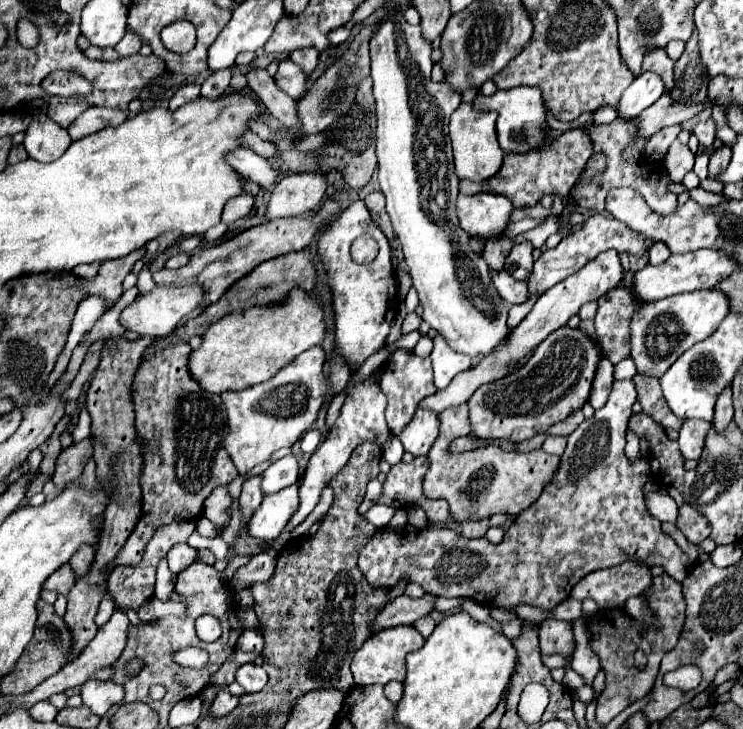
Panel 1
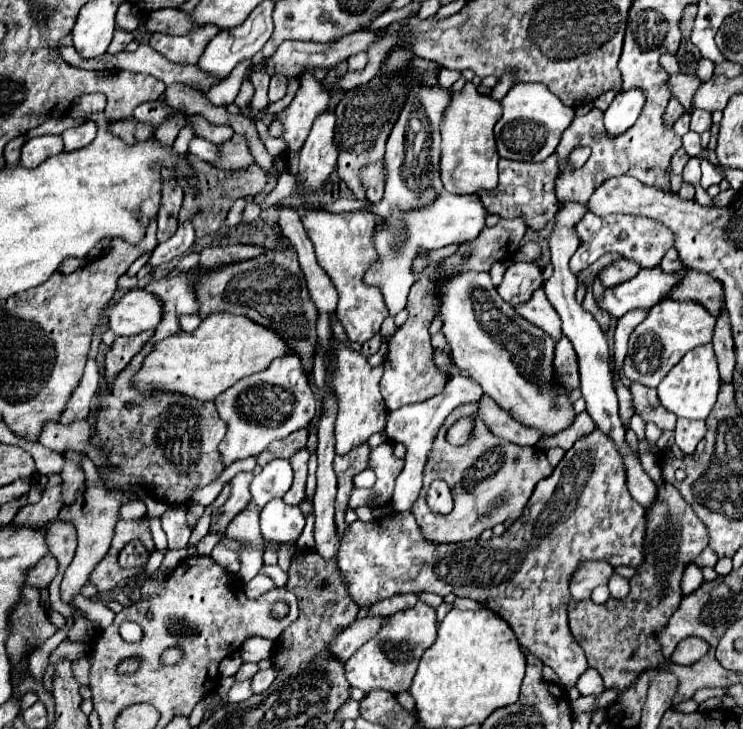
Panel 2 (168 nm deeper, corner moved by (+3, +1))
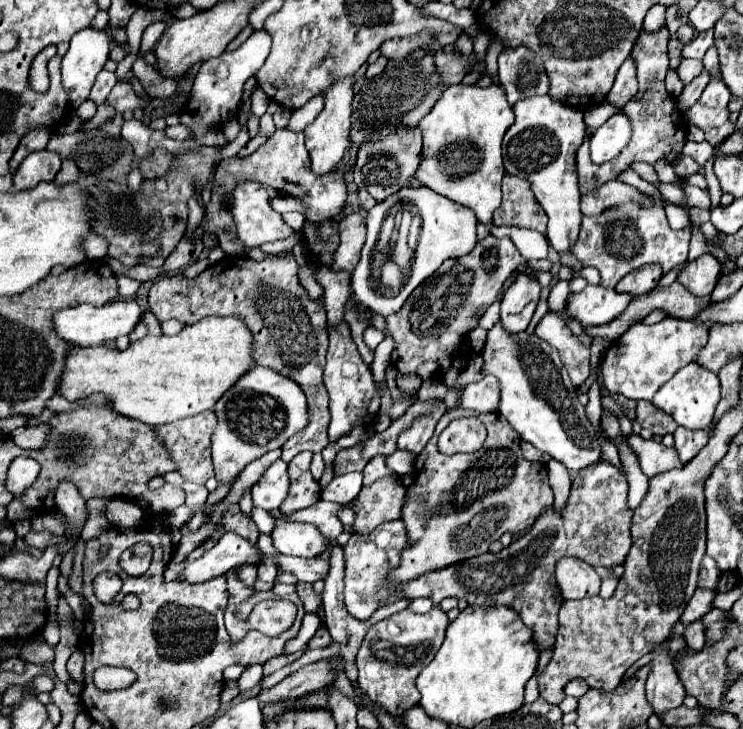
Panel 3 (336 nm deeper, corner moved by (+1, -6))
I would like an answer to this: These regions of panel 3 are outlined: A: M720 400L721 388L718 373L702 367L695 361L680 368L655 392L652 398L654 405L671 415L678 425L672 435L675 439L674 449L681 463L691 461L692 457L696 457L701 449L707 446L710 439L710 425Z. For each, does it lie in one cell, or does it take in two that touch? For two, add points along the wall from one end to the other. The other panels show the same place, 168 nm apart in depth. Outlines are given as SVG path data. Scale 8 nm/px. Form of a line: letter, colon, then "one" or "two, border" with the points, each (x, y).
A: two, border (678, 426), (694, 429), (709, 430)

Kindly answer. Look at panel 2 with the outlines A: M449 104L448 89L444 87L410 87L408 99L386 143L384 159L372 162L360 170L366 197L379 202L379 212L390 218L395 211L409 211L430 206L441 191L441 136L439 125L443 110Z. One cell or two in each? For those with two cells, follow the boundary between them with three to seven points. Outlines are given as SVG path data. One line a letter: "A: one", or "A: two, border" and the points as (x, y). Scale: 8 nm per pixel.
A: two, border (384, 159), (384, 190), (380, 201)

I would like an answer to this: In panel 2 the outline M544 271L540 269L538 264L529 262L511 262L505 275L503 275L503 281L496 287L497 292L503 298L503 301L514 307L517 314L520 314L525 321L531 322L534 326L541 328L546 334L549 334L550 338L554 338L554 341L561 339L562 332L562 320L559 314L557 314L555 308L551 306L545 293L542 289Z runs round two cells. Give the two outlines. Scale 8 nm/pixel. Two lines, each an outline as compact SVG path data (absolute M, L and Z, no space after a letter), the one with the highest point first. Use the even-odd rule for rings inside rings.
M511 262L503 281L496 287L497 292L513 307L527 303L533 296L534 291L543 286L544 271L540 269L538 264L529 262Z
M542 288L534 291L532 298L527 303L514 307L517 314L520 314L525 321L531 322L534 326L541 328L554 341L561 339L562 320L555 308L551 306Z

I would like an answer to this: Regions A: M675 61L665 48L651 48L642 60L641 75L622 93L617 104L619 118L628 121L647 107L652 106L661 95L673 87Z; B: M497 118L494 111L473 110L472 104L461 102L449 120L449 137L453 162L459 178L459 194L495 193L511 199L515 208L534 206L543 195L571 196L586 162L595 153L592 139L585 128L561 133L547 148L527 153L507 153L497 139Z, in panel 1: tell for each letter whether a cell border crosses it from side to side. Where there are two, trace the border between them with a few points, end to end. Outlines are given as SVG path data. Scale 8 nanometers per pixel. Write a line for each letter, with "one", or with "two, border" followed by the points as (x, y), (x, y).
A: two, border (643, 72), (655, 72), (663, 80), (665, 91)
B: two, border (505, 152), (500, 167), (489, 178), (482, 181), (467, 178), (459, 180)

